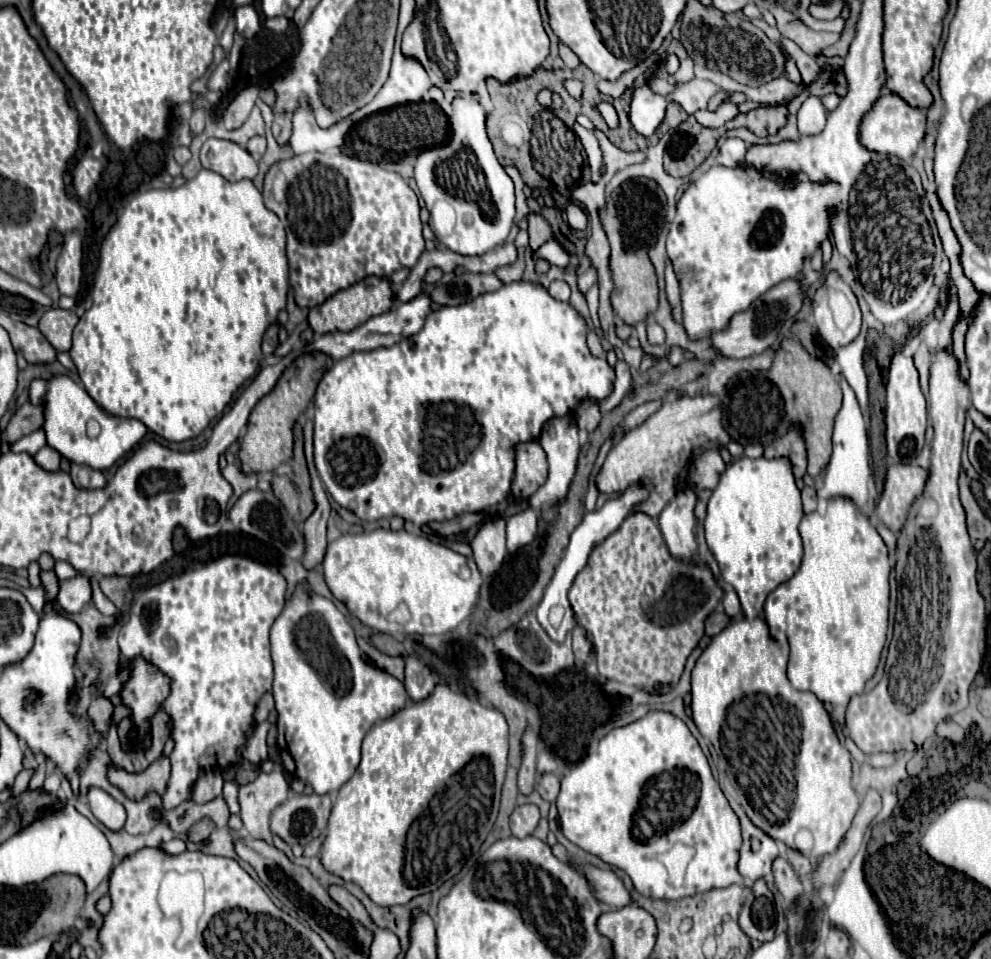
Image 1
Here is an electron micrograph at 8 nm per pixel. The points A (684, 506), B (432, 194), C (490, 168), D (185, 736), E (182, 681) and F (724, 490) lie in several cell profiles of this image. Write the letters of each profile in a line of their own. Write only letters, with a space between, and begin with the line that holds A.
A
B C
D E
F

